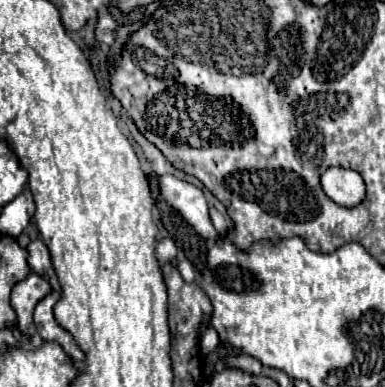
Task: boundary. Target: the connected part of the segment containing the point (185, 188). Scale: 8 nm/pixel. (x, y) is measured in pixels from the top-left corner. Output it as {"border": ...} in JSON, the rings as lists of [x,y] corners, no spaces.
{"border":[[[174,175],[160,177],[160,187],[162,187],[162,195],[164,195],[166,203],[172,205],[174,209],[178,209],[180,215],[196,229],[198,235],[202,235],[204,239],[210,239],[210,241],[216,241],[220,237],[220,233],[212,227],[212,223],[208,219],[206,197],[202,195],[202,191],[198,187],[194,187],[192,183],[186,183]]]}

